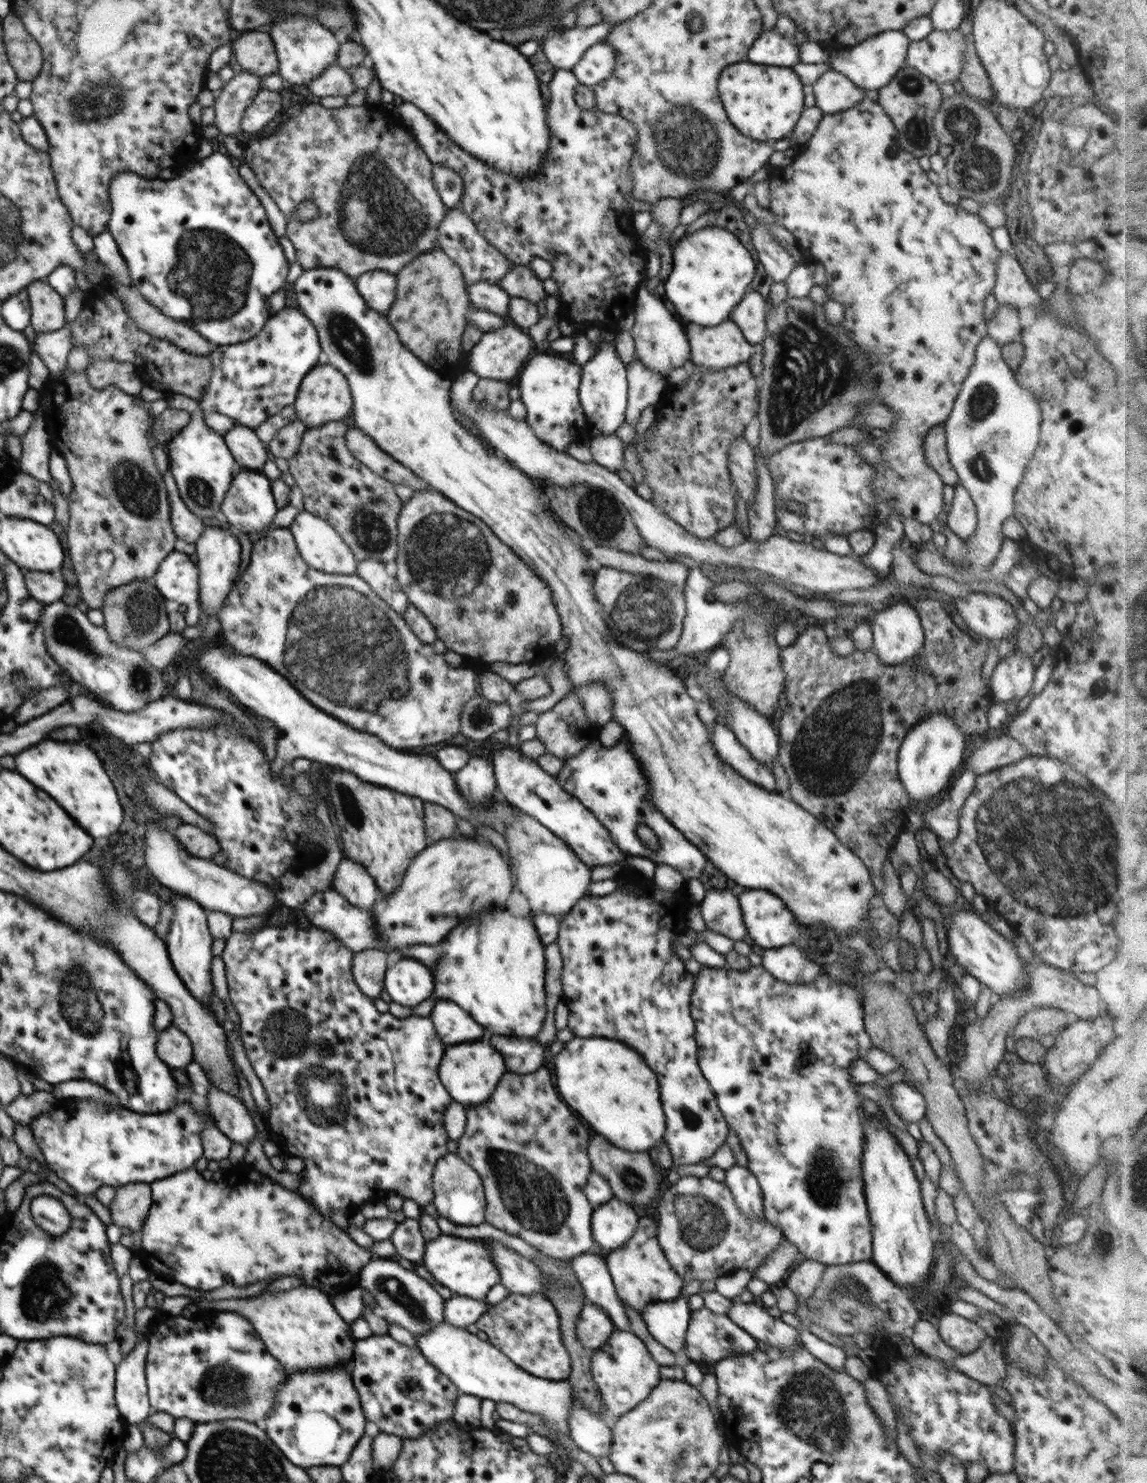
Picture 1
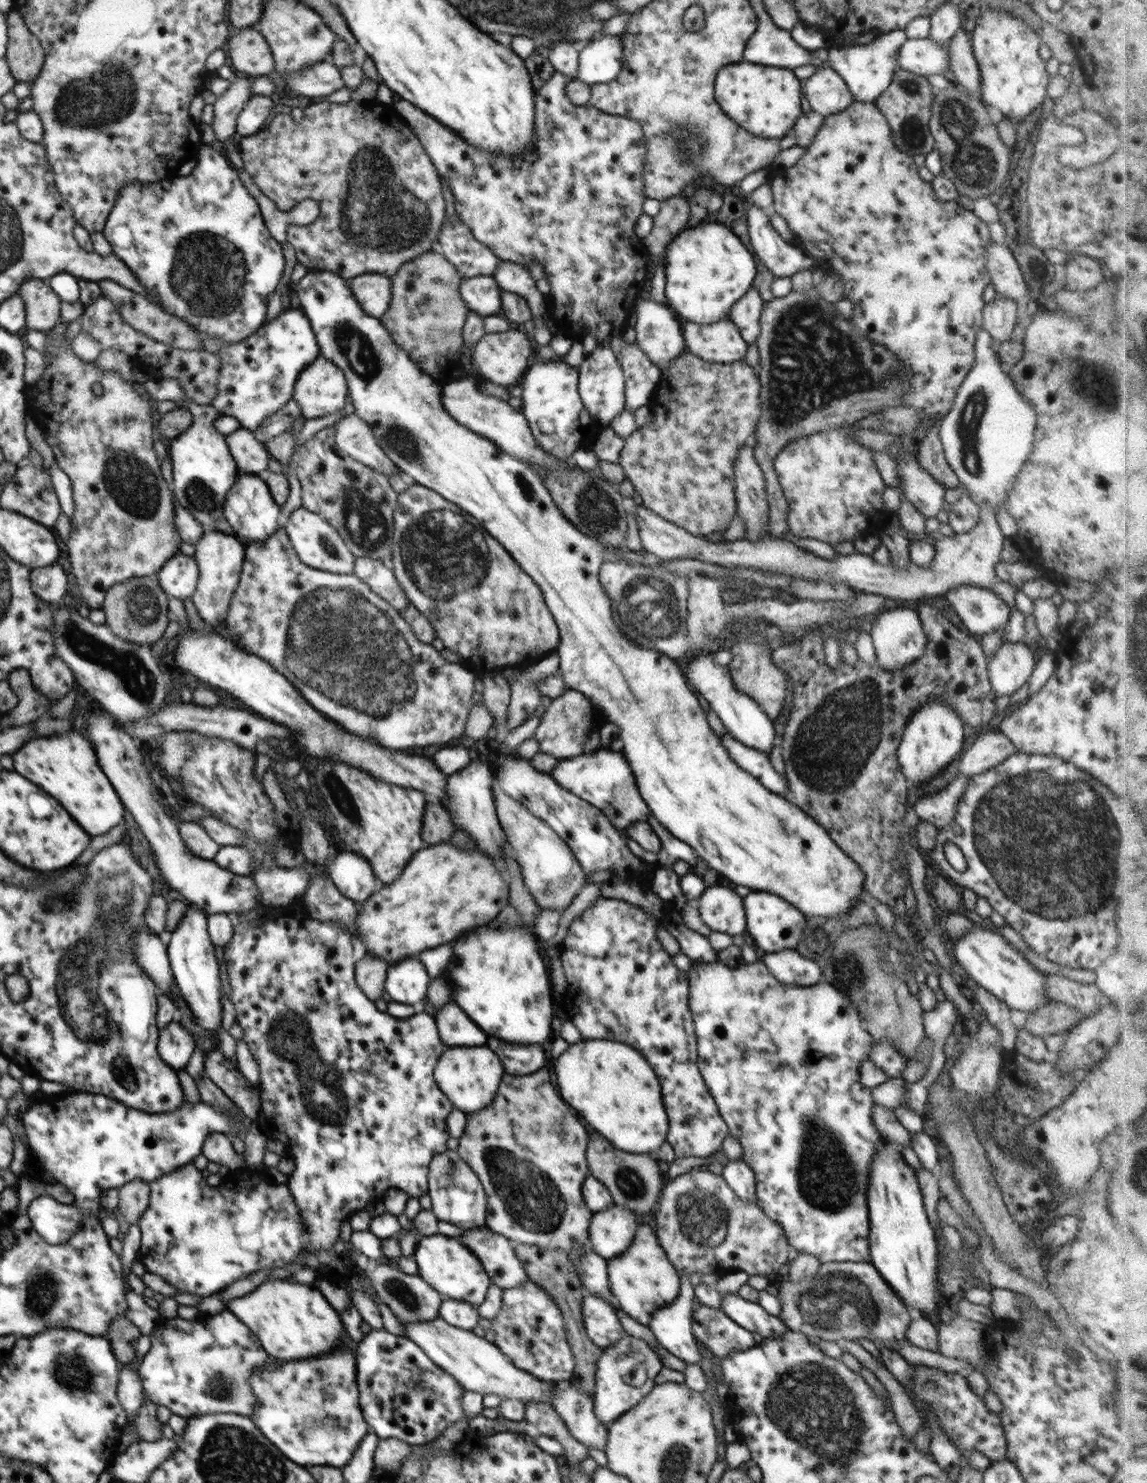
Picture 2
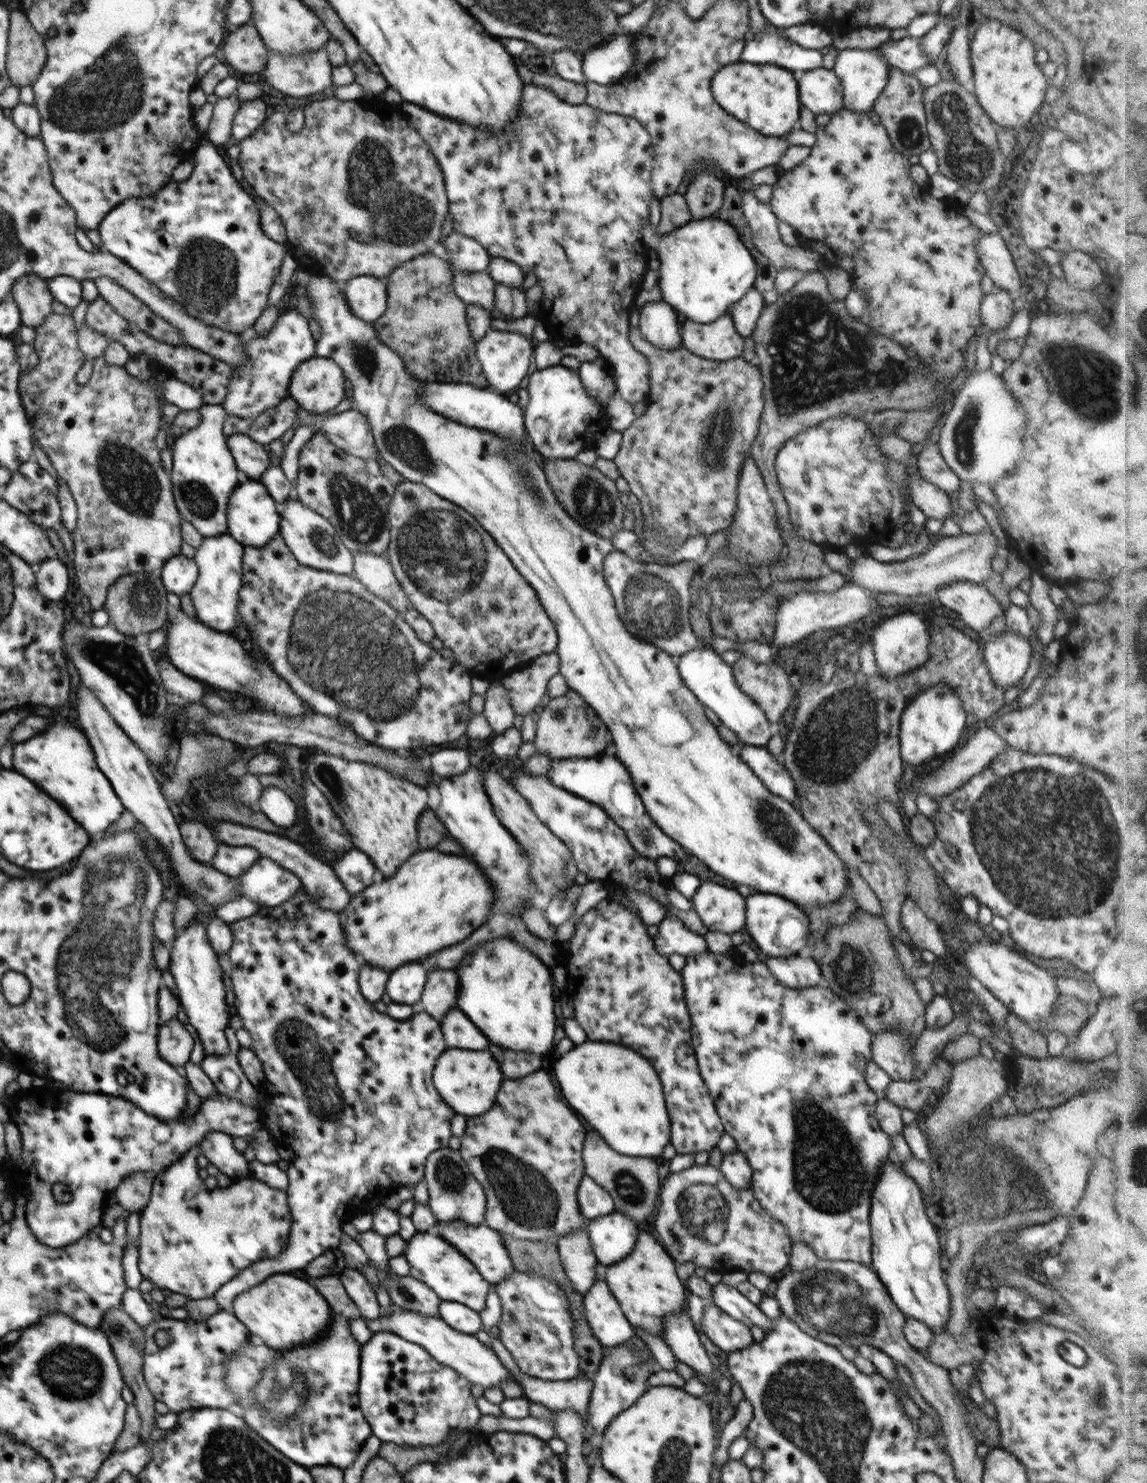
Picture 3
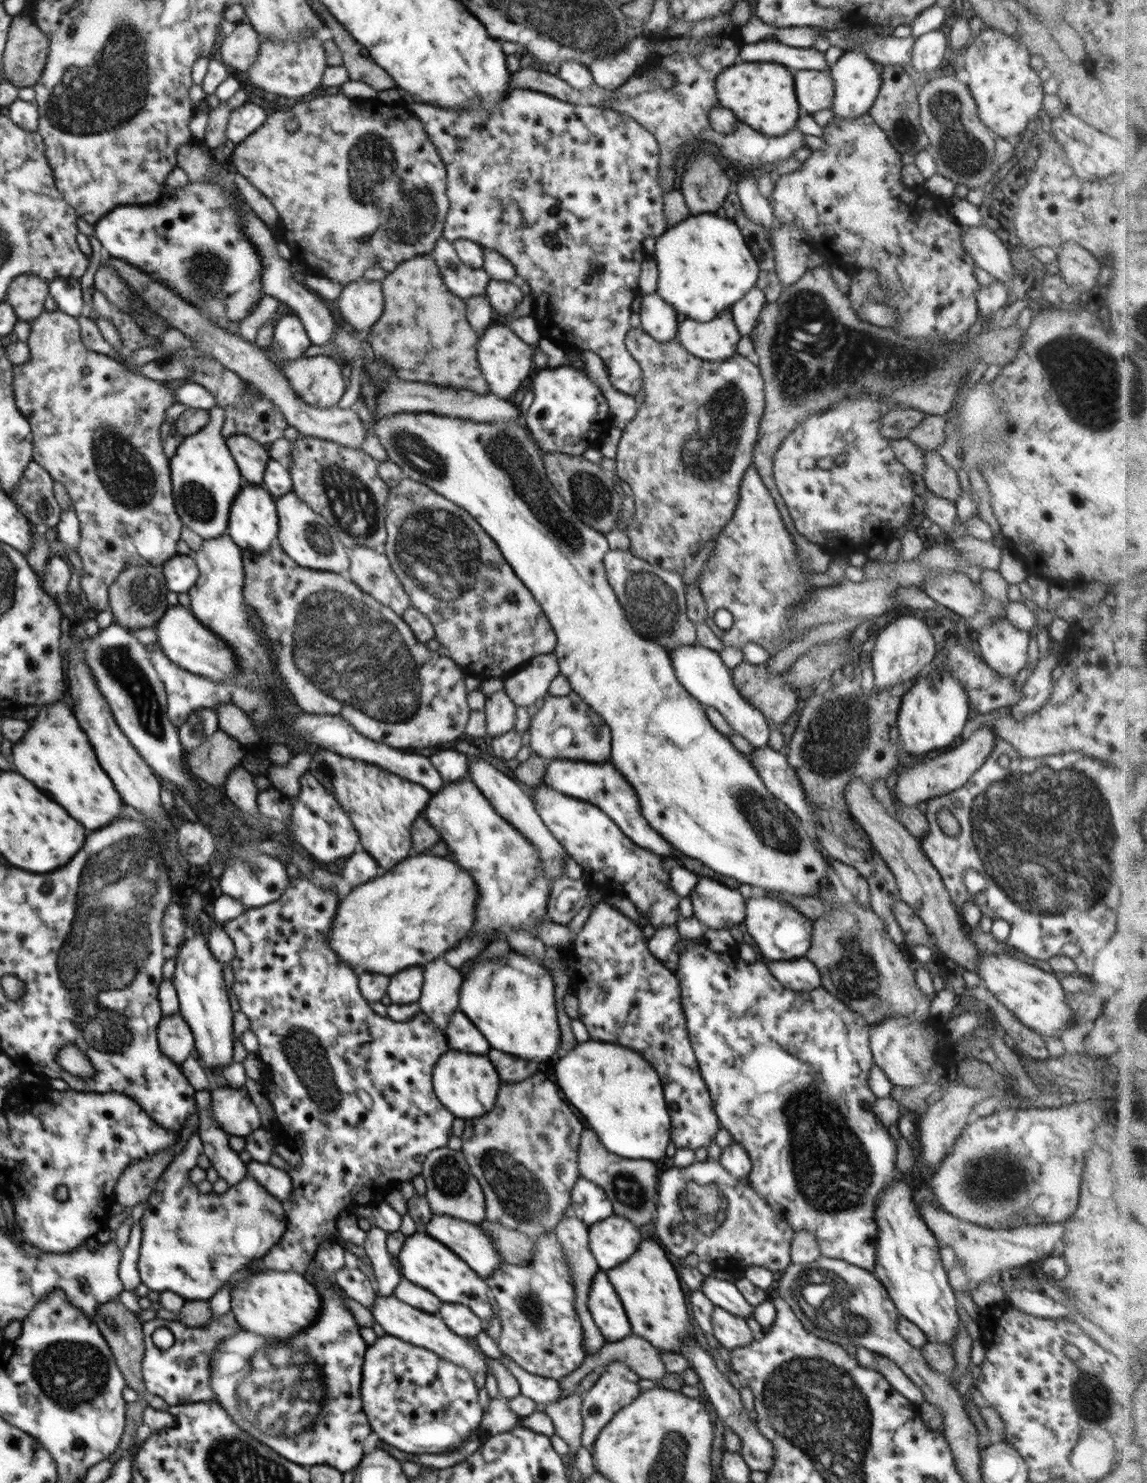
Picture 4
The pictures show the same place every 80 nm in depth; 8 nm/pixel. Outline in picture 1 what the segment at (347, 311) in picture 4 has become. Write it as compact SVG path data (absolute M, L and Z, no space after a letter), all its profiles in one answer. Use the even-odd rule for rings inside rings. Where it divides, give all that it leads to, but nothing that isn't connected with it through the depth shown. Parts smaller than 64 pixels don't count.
M373 270L361 274L355 280L356 288L370 310L385 315L396 298L397 276L385 270Z

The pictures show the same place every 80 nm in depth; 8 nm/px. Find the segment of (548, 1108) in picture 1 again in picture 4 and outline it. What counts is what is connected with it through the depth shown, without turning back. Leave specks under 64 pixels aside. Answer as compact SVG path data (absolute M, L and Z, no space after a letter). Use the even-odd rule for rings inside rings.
M534 1074L517 1083L504 1083L499 1087L496 1104L494 1108L484 1116L478 1118L469 1118L465 1120L465 1129L462 1139L461 1151L469 1164L472 1174L480 1183L485 1196L485 1213L490 1222L497 1222L502 1226L517 1230L531 1238L544 1234L547 1230L554 1230L559 1222L565 1217L567 1210L571 1211L571 1192L576 1181L581 1177L578 1168L578 1149L584 1124L580 1122L576 1113L572 1112L569 1103L564 1099L560 1088L556 1082L550 1082L544 1074Z

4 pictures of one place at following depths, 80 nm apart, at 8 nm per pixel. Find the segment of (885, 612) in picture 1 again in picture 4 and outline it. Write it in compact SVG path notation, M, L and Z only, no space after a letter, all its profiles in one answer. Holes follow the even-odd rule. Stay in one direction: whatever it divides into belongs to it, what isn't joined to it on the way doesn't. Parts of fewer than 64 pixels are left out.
M901 616L889 622L877 633L875 646L869 651L869 655L874 683L878 689L889 689L902 681L914 679L922 669L930 666L938 650L927 622L914 616Z

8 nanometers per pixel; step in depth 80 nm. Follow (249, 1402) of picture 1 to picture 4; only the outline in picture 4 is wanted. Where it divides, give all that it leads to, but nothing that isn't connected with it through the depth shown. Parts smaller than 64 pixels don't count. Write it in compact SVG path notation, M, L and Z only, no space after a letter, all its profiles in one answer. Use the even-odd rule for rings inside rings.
M218 1316L209 1321L209 1327L186 1326L180 1321L169 1321L155 1317L143 1323L145 1337L145 1353L142 1359L142 1374L146 1390L154 1396L161 1396L170 1407L185 1403L215 1402L215 1392L210 1384L211 1358L224 1339L234 1335L240 1325L232 1316ZM156 1329L168 1329L174 1335L174 1344L168 1350L160 1350L153 1341L152 1335Z

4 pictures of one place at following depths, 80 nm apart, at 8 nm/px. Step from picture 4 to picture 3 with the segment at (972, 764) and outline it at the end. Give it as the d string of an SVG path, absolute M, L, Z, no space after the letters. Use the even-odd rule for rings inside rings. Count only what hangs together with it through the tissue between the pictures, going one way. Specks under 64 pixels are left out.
M982 724L974 726L971 729L970 739L962 748L954 750L953 756L950 756L948 760L944 760L940 764L940 768L926 774L926 777L920 783L912 784L909 787L904 800L901 802L903 817L910 819L910 817L914 817L917 814L916 800L918 800L920 794L926 794L926 796L934 798L950 795L952 791L957 790L965 782L968 782L969 778L980 774L987 766L990 766L992 761L996 760L1007 749L1007 745L1007 742L999 734L996 734L993 727L986 727Z

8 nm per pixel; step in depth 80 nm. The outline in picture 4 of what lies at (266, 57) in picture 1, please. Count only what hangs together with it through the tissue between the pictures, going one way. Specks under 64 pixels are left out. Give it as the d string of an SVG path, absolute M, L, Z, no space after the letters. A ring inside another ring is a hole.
M236 23L219 39L216 56L237 71L246 71L258 58L261 41L250 23Z

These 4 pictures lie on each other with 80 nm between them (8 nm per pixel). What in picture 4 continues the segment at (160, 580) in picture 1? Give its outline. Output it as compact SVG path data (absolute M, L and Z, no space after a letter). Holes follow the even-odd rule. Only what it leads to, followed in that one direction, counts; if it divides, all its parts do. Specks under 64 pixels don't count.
M176 554L162 565L168 591L179 595L188 593L192 586L195 586L199 577L199 568L193 555Z

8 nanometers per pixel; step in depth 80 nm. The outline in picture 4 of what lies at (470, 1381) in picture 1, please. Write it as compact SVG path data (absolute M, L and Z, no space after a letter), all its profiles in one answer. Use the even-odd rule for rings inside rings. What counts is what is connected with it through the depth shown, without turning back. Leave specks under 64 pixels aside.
M394 1294L388 1297L380 1297L380 1295L377 1295L376 1301L374 1301L374 1308L371 1311L375 1322L382 1326L387 1335L400 1338L403 1342L411 1343L412 1346L418 1346L425 1350L435 1352L444 1360L452 1361L458 1366L463 1366L472 1374L472 1377L476 1374L484 1374L486 1377L489 1374L493 1374L487 1363L487 1354L482 1352L478 1346L474 1346L468 1340L468 1337L460 1337L453 1334L452 1330L448 1329L448 1326L446 1326L446 1323L438 1314L432 1315L422 1310L417 1310L396 1299Z

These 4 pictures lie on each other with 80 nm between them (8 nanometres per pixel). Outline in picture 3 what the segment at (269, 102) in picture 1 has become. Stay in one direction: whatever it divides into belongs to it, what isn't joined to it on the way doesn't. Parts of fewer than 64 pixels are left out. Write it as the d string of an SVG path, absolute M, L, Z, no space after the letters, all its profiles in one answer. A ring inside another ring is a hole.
M263 98L244 101L234 117L232 136L241 141L256 133L256 130L267 119L266 108L267 104Z

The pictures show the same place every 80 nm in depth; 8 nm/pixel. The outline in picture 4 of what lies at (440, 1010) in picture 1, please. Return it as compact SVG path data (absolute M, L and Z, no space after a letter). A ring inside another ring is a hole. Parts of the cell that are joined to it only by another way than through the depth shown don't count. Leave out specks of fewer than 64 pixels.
M460 1010L454 1011L449 1016L445 1035L450 1048L456 1051L466 1050L467 1053L488 1054L491 1049L491 1046L488 1046L489 1042L480 1034L480 1030Z

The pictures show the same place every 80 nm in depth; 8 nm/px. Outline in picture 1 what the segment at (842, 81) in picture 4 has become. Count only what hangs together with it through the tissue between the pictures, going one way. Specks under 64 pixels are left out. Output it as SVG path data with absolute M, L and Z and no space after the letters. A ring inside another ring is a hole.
M887 30L848 47L844 53L842 50L830 51L828 62L832 69L848 77L858 88L862 87L866 92L879 90L880 87L886 86L906 64L910 43L911 40L903 31Z

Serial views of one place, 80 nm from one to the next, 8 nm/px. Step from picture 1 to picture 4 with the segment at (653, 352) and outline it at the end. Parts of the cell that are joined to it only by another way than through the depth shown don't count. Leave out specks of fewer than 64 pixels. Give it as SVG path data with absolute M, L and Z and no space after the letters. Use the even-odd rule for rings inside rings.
M657 293L639 294L640 322L642 330L652 336L658 342L670 342L676 340L678 320L672 306L668 306Z

